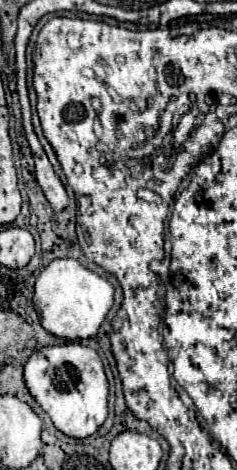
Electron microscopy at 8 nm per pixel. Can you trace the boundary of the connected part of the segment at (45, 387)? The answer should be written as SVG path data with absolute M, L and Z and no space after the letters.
M65 343L37 349L25 363L25 383L41 409L51 417L53 425L67 437L89 437L107 419L107 377L101 357L91 347Z

